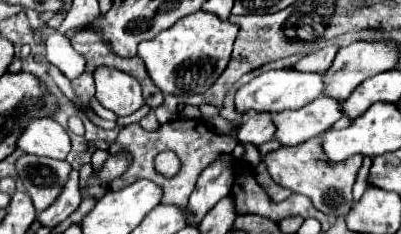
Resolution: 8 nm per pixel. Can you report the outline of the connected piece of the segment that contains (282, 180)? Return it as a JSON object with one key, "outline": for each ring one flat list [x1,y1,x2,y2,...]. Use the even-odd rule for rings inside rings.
{"outline":[[314,137,296,147,280,147,278,151,268,153,264,163,266,163,272,179,278,185,290,189,296,195,306,195,312,201,312,205,322,213,328,213,334,217,344,217,354,205,352,185,354,185,358,169,362,165,362,157,354,155,352,159,348,159,344,163,330,165,326,161,326,155,322,151,320,143,322,143,322,137]]}

